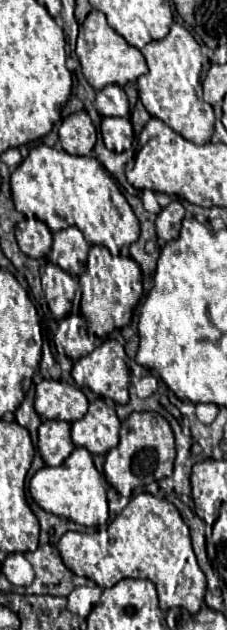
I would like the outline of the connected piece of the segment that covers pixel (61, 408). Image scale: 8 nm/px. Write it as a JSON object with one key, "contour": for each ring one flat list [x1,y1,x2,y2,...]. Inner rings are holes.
{"contour":[[43,379,35,387,35,411,45,419,79,421,87,413,89,401,81,389,63,381]]}

